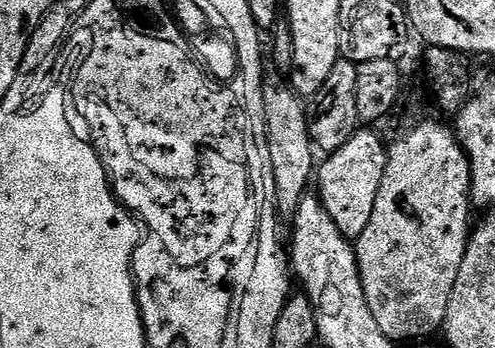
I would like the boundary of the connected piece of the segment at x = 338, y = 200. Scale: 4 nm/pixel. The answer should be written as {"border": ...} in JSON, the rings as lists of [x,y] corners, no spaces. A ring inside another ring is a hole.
{"border":[[[370,127],[359,128],[358,132],[344,143],[335,153],[325,158],[326,162],[316,169],[316,193],[321,197],[322,205],[332,215],[332,223],[340,227],[344,236],[357,239],[368,227],[368,219],[372,219],[372,207],[376,207],[376,191],[380,191],[380,179],[384,179],[387,146],[382,146],[380,138]]]}

